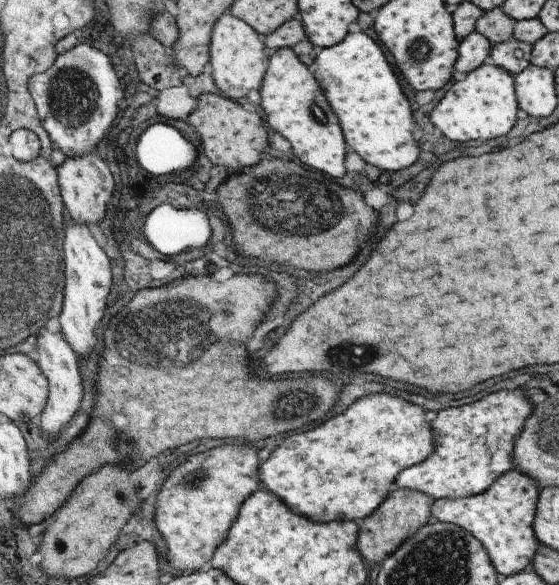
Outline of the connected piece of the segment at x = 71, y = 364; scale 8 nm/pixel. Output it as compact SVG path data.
M56 326L54 330L56 332L46 332L46 330L42 332L40 344L38 344L38 350L36 350L38 353L37 362L43 368L51 384L47 407L39 419L41 433L48 441L52 442L56 442L56 439L60 436L60 428L64 426L64 422L68 422L74 416L74 412L80 406L78 402L82 398L82 380L80 380L80 374L78 374L74 352L64 340L60 329Z

